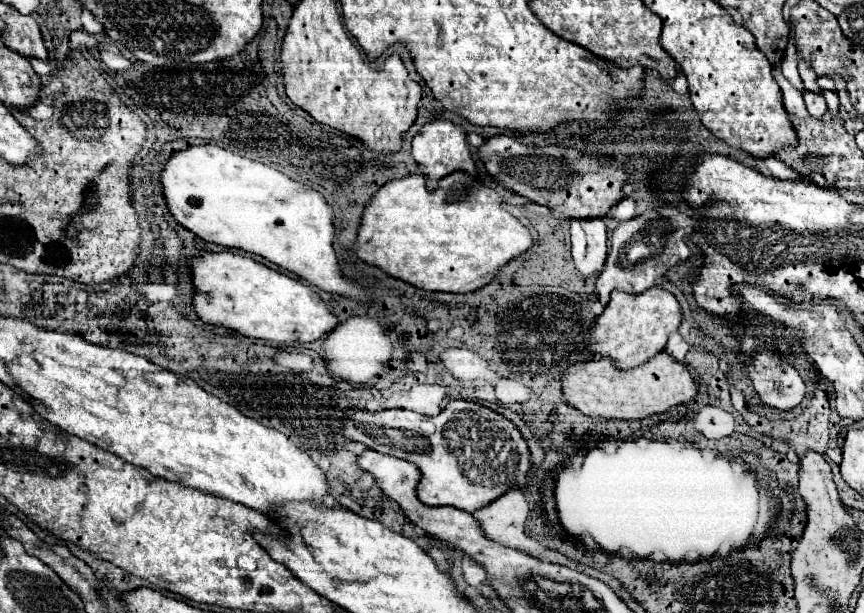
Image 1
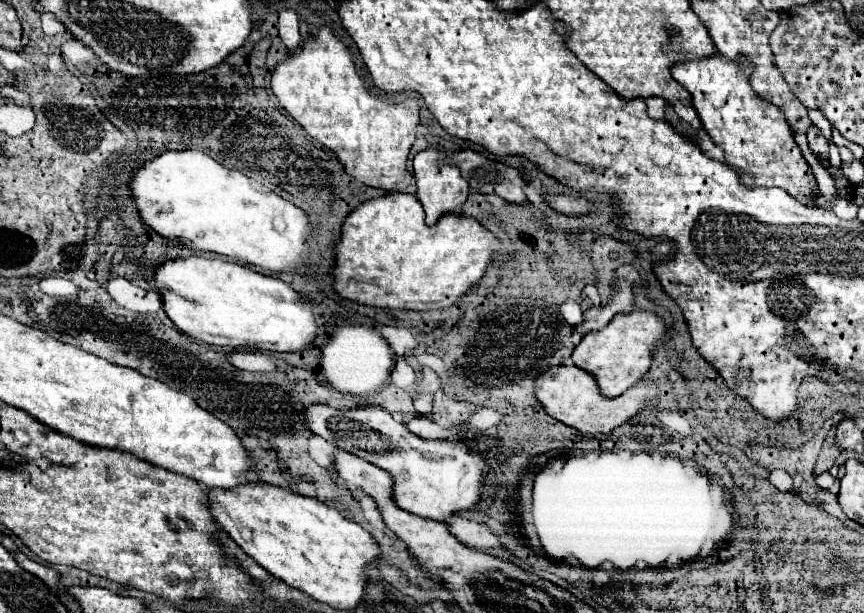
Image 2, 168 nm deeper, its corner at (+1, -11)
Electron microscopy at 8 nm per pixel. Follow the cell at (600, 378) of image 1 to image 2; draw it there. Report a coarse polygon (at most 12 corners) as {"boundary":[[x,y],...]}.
{"boundary":[[576,365],[536,381],[546,413],[582,433],[612,433],[658,401],[656,381],[604,397]]}

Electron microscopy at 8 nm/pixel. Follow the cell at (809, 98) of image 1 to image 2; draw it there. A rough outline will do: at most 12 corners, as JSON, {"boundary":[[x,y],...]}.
{"boundary":[[816,125],[808,129],[808,143],[818,161],[828,159],[828,139]]}

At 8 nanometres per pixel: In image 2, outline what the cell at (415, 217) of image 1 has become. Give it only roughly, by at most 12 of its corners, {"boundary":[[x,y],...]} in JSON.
{"boundary":[[416,195],[354,209],[340,297],[452,307],[502,241],[478,219],[426,225]]}

